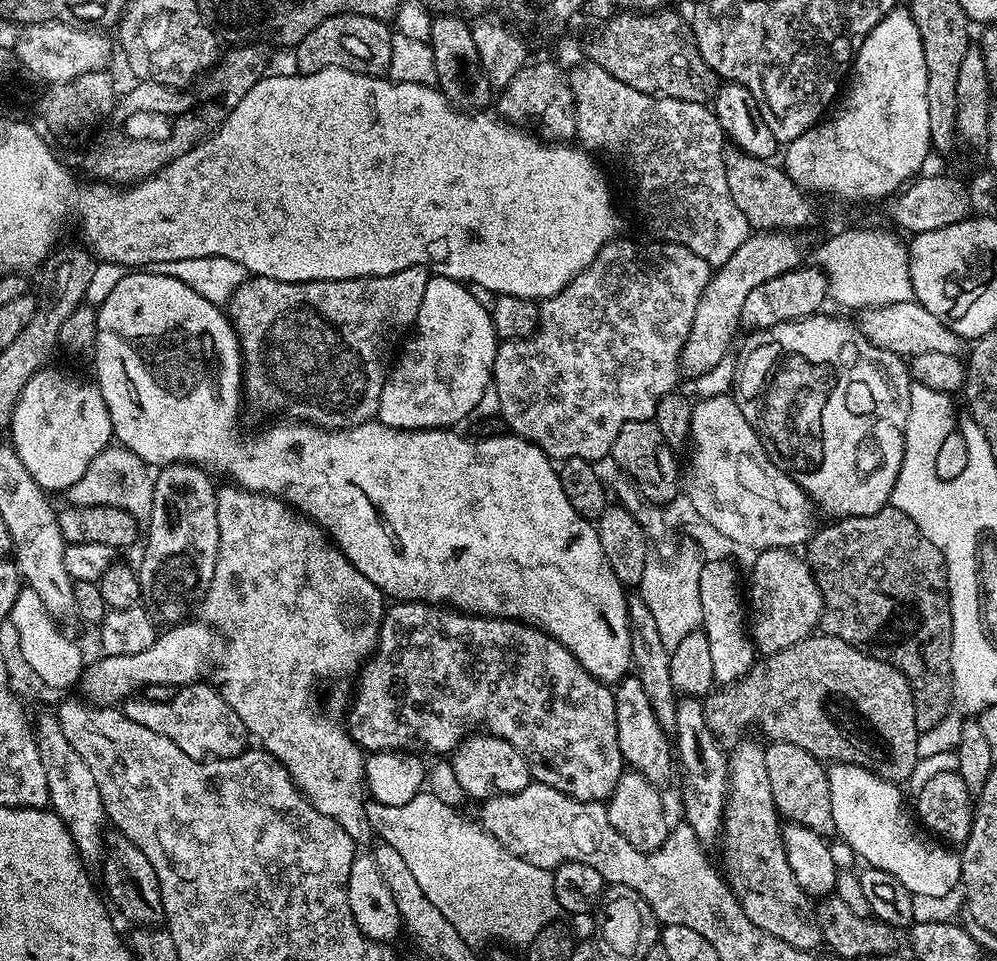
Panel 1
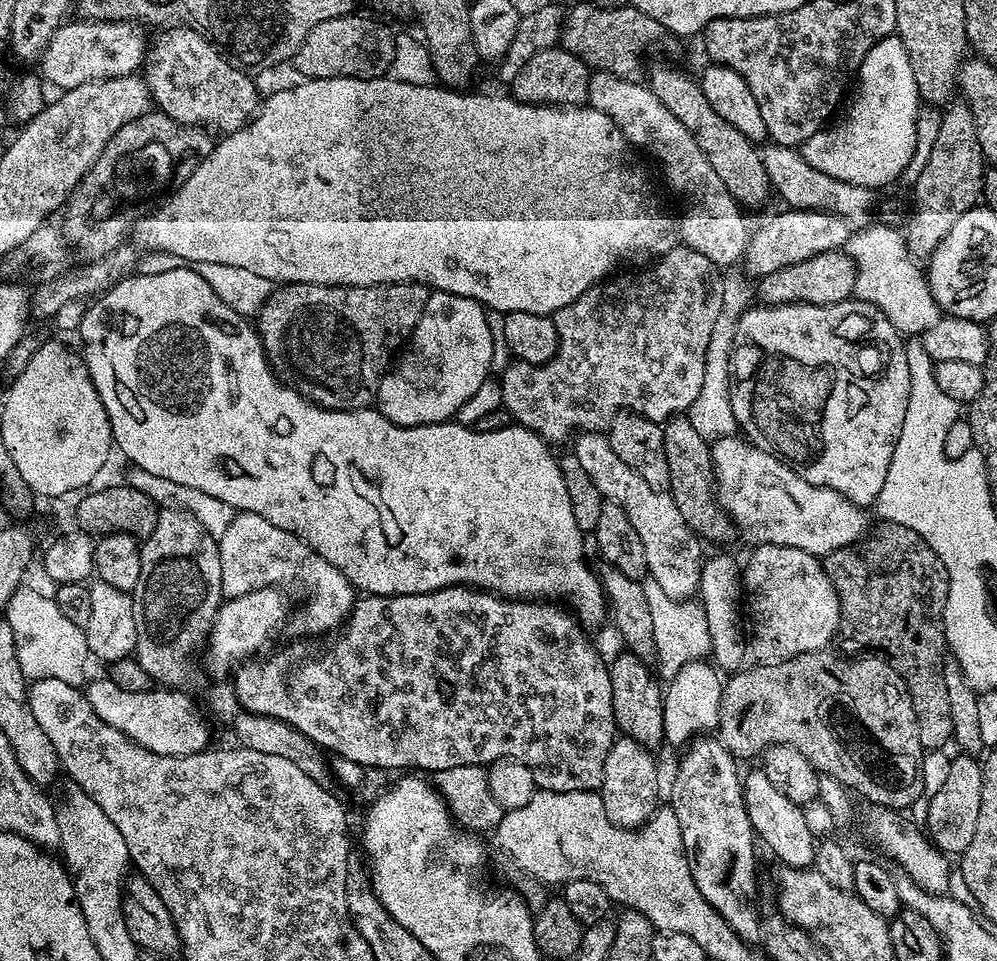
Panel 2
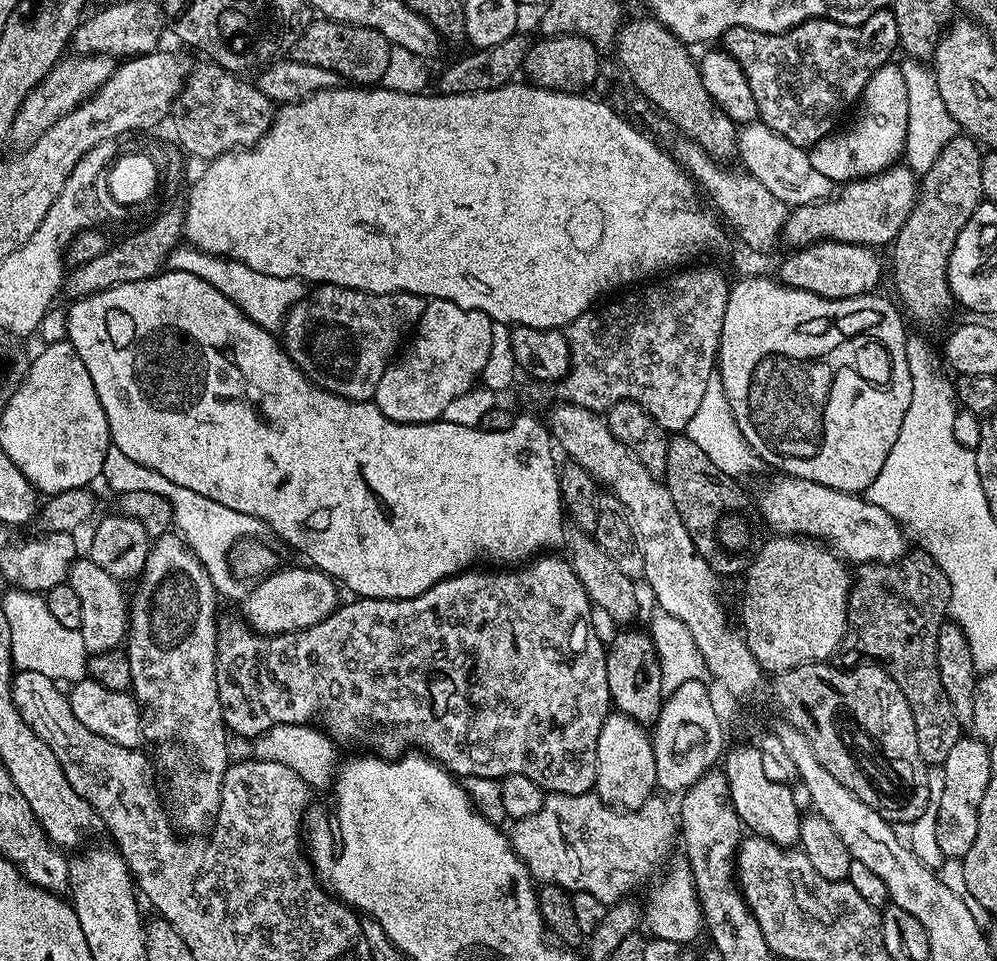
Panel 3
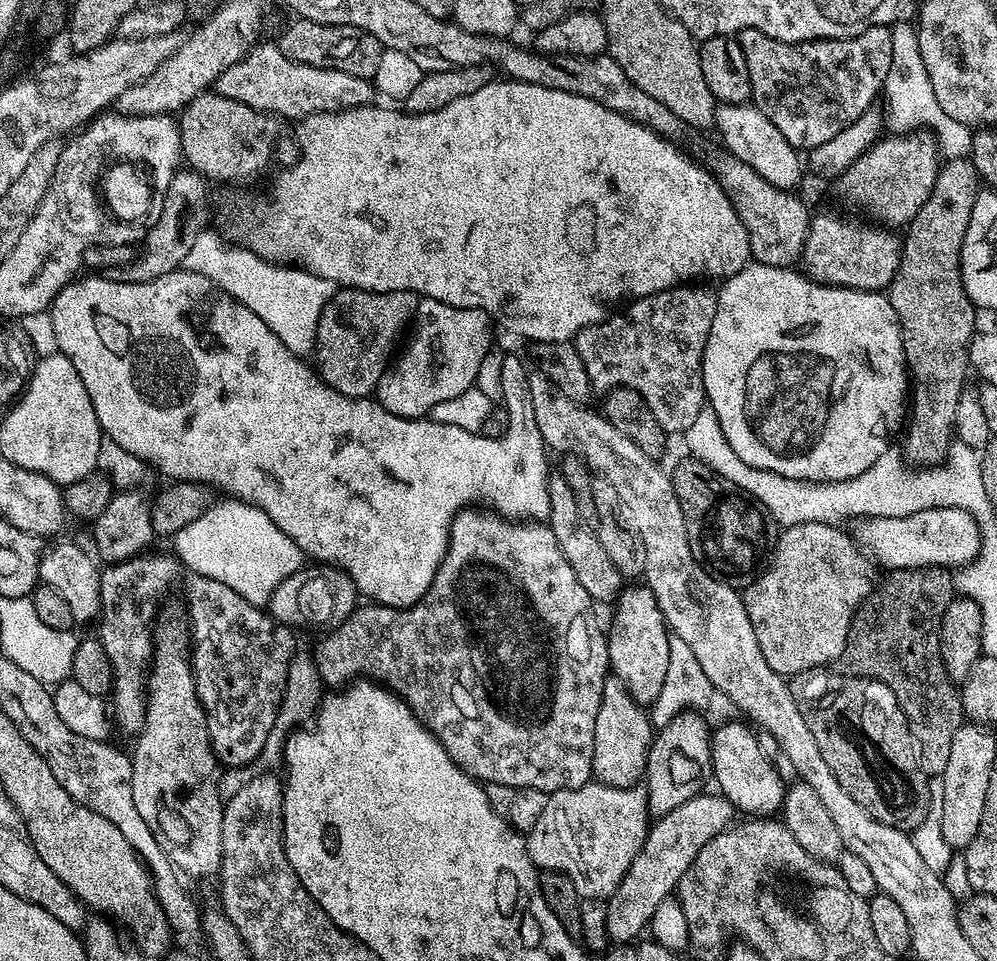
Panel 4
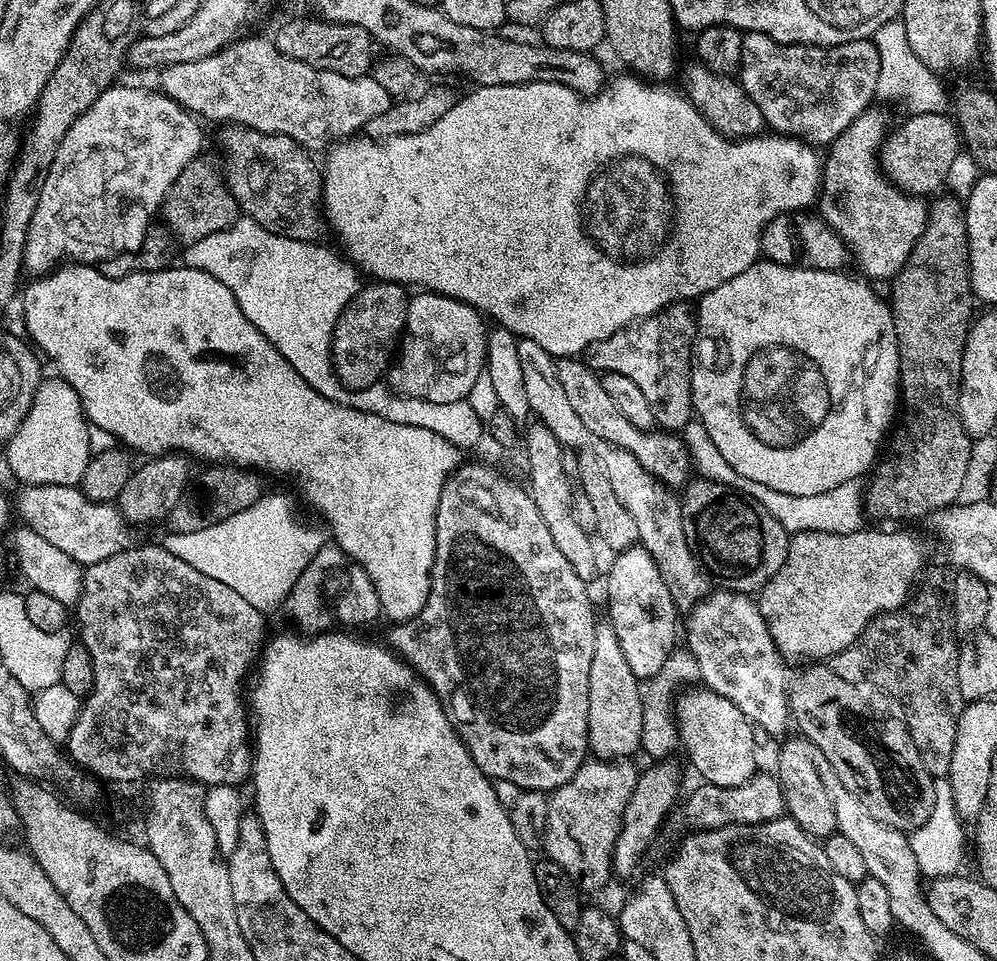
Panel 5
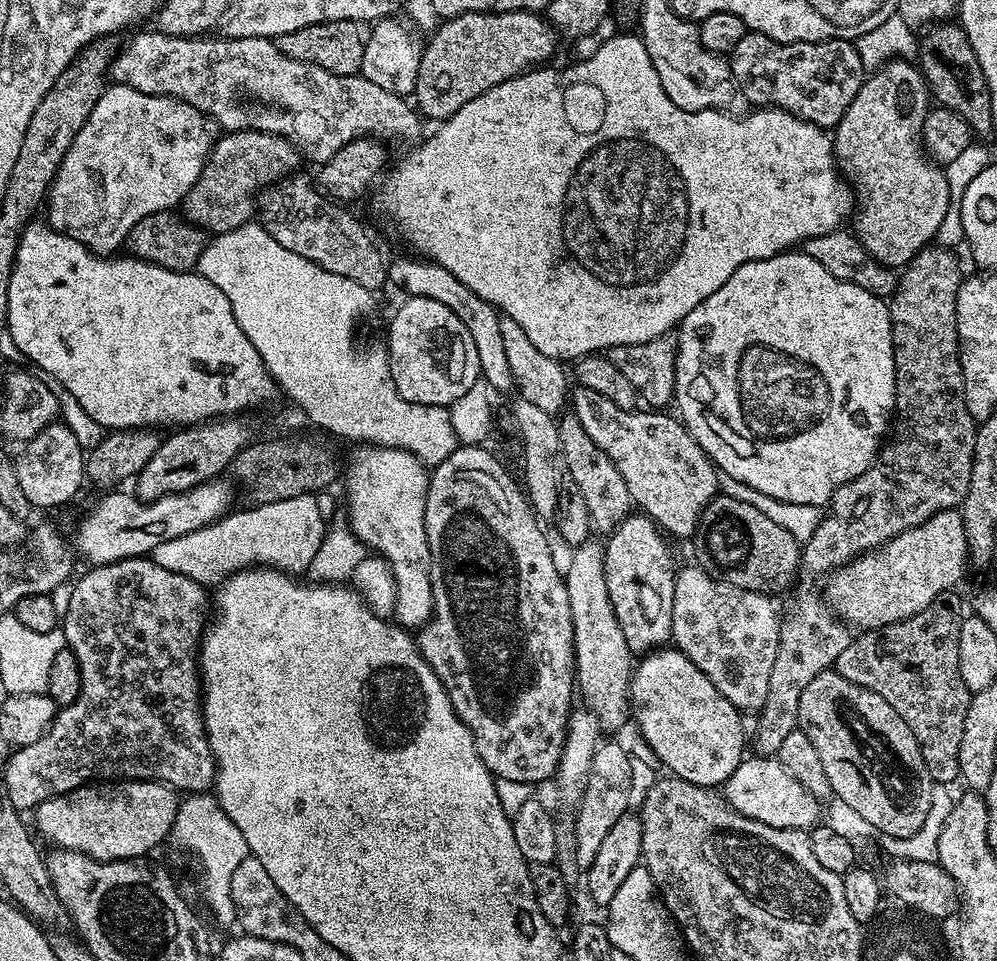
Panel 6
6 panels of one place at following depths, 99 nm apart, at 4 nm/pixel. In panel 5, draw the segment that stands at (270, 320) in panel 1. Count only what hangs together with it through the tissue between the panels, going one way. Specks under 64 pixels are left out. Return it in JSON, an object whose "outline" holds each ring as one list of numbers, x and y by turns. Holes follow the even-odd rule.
{"outline":[[368,282,361,287,349,304,342,310,338,322,332,331,332,370,340,379,345,389,355,390,365,388,371,384,381,383,380,376,389,371,397,351,400,337,404,331,406,314,408,313,408,301,410,299,405,285,389,284,387,282]]}

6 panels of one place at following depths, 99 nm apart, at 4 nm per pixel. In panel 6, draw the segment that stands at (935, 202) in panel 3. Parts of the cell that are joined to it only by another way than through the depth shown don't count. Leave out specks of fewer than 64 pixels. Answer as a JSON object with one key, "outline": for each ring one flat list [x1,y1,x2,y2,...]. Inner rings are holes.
{"outline":[[936,246,923,248,909,264,904,265,899,273,896,289,890,297,890,311,892,313,892,345,894,345,894,370,896,371,896,410,894,419,890,424,890,435,883,441,882,447,876,453,876,459,872,465,858,478,841,484,840,489,832,496,826,508,826,515,821,519,820,525,814,530,814,534,802,544,802,568,812,576,823,577,831,574,844,564,849,564,855,556,863,552,870,552,873,548,880,548,890,538,926,522,926,518,934,518,942,510,951,508,959,509,966,498,966,490,970,486,970,470,974,462,974,442,976,441,976,430,978,421,966,410,966,398,964,397,964,375,960,365,960,339,956,329,956,299,958,290,962,283,960,276,960,260,957,253,952,250,941,250]]}

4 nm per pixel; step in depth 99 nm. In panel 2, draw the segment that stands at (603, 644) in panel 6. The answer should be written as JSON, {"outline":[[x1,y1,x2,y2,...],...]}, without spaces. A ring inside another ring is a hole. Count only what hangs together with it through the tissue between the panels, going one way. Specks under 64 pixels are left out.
{"outline":[[617,738,610,746,598,791,604,803,606,818,610,818,616,828,638,829,656,813,661,803,660,776,656,773,656,760,652,756,655,755,649,749,627,738]]}

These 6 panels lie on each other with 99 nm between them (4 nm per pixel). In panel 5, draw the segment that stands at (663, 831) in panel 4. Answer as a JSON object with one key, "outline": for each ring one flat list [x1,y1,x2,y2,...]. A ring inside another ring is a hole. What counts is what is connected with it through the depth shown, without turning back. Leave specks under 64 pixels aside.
{"outline":[[757,771,742,786,714,786,707,782,697,783,697,788,683,797,679,805,680,816,692,830,721,828,731,824,765,824,785,815,784,791,771,771]]}

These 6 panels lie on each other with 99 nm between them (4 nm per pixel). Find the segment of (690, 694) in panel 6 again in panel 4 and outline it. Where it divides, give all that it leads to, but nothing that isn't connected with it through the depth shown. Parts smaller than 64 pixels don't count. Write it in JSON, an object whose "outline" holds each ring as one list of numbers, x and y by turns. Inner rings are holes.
{"outline":[[747,723,745,724,724,724,717,732,715,729,711,733,711,775,716,776,716,784,720,787,717,788,719,795,727,798,733,808,741,813,748,812,744,814,751,814,756,818,764,818,781,811,786,780,776,773,774,766,776,764,762,754,756,741,757,733]]}

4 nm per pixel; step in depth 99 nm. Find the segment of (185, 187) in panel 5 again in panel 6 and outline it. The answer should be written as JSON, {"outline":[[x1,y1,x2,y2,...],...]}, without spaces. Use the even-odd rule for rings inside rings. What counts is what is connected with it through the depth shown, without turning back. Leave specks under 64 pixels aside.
{"outline":[[225,131,216,141,212,153,208,155,208,161,204,164,202,174,198,174,198,180,190,186,190,190,182,201,182,215,191,224,207,230,212,234,229,232,238,226,249,223,253,219,258,208,258,197,261,191,273,182,279,182,285,176,293,175,296,168,302,163,302,157,284,136,274,136,271,132,243,132]]}

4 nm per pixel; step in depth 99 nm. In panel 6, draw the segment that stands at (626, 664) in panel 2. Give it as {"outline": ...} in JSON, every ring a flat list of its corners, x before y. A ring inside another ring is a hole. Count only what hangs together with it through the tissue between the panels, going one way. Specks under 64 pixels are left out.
{"outline":[[633,514,627,516,620,525,613,530,607,537,608,544,603,545,604,550,604,573,606,574,606,590,610,590,610,602,614,606,614,614,618,618,618,626,622,626,622,635,626,638,626,646,634,654,649,654,655,652,667,645,672,639,671,632,671,610,674,607,674,586,676,580,676,572,674,567,672,568,672,554,668,550,669,541,665,538,665,535,661,532,661,529,652,519,643,514]]}

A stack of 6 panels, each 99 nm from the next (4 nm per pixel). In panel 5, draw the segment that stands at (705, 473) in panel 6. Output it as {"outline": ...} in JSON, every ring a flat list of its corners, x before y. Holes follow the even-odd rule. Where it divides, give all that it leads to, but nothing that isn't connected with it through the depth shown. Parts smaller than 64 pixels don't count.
{"outline":[[560,358,556,361,556,373,558,382,562,382,562,391,571,403,574,414,586,425,590,434,612,444,616,448,625,448,649,474,656,477,661,484,673,489,680,490,687,485,690,473,693,471,693,462,689,459,688,448,679,435,668,430,638,430,618,411,613,400,606,395,606,389,602,387,600,376,588,367,587,363,580,358]]}

